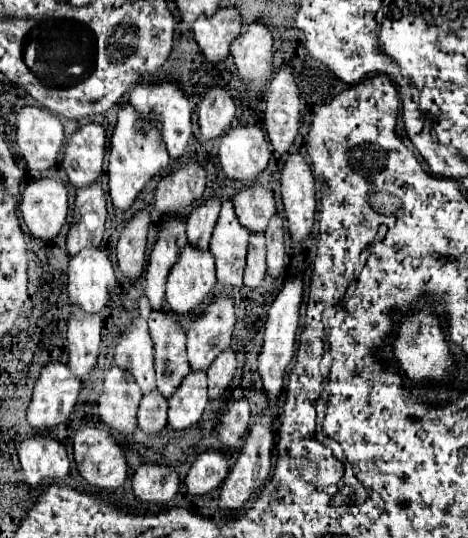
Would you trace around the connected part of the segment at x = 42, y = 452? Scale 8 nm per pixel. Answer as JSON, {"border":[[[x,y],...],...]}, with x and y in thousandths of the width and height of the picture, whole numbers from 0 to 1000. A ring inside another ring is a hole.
{"border":[[[103,805],[51,816],[38,853],[60,905],[81,905],[94,890],[141,890],[150,883],[150,857],[132,823]]]}

